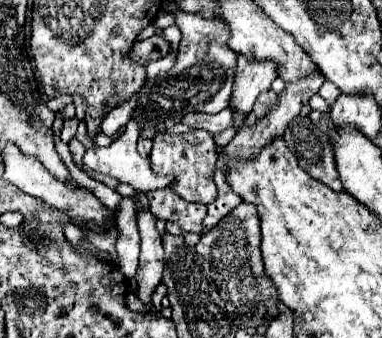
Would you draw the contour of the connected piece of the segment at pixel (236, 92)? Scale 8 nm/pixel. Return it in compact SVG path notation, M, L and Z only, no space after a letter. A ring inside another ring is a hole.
M243 55L237 57L237 77L231 95L231 109L249 113L257 95L267 91L279 73L279 63L271 59L249 61Z

